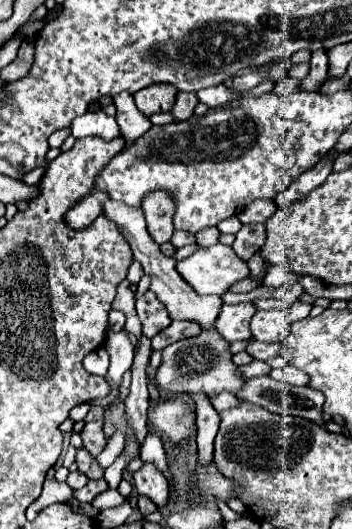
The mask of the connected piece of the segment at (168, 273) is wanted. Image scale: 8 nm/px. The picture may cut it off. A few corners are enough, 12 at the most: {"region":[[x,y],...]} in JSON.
{"region":[[106,201],[170,317],[212,329],[220,295],[200,295],[148,235],[144,213]]}

